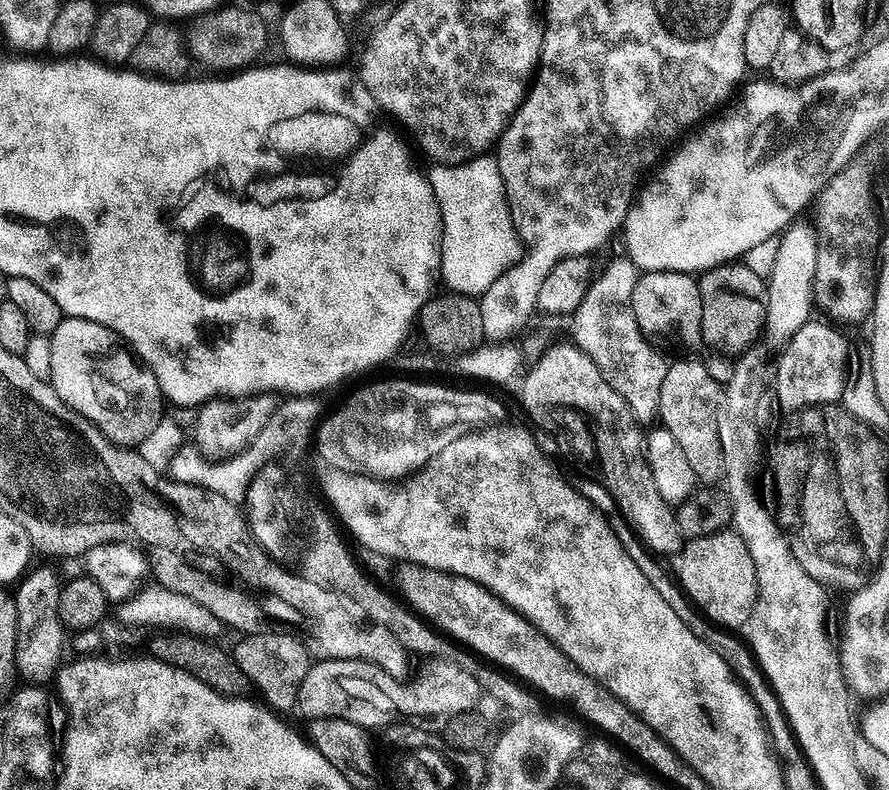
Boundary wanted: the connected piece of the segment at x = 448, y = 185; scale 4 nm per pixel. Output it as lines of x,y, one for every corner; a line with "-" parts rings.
481,154
462,164
436,164
426,172
426,184
440,211
438,270
440,266
453,293
478,298
518,256
518,237
511,217
506,215
495,161
491,155

